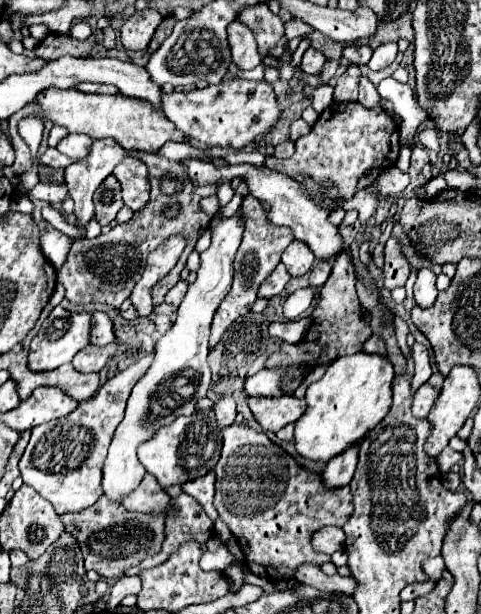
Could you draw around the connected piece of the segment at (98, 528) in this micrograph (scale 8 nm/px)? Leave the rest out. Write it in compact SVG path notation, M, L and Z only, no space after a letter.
M106 496L76 514L62 514L62 522L66 532L74 534L82 552L86 570L96 570L104 578L120 578L128 568L140 564L144 558L154 556L160 552L164 542L164 522L166 516L162 514L138 514L130 512L124 506L110 504Z

